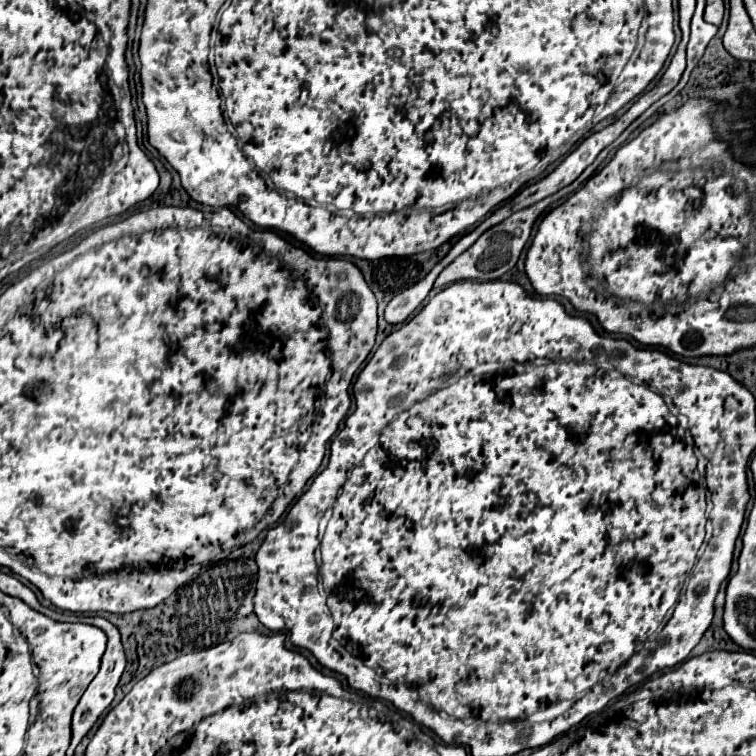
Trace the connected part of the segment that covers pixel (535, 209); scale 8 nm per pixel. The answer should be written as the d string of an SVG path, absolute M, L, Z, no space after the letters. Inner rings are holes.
M557 191L555 195L549 195L541 201L537 201L535 205L527 207L527 209L521 209L517 213L513 213L507 221L501 221L497 225L493 225L491 229L487 229L467 251L463 251L453 263L449 263L443 273L437 277L435 281L435 287L445 287L445 285L451 285L455 281L463 281L463 279L473 279L473 281L493 281L493 279L499 279L503 273L511 271L531 235L531 227L535 223L535 219L543 213L545 207L549 207L551 203L559 201L561 197L565 197L567 191Z

